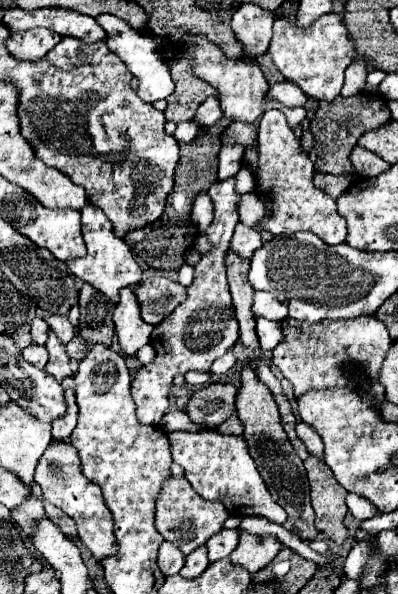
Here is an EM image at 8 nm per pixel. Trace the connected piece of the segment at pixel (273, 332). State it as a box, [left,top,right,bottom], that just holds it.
[256,316,282,350]

